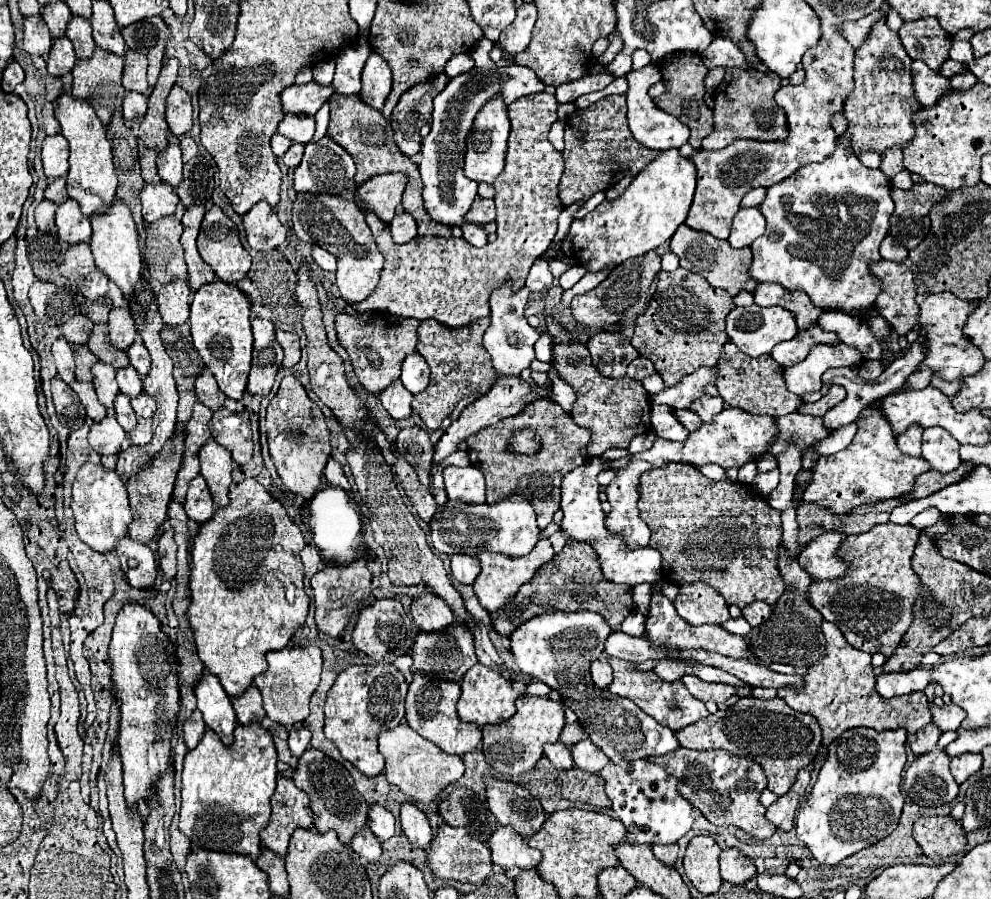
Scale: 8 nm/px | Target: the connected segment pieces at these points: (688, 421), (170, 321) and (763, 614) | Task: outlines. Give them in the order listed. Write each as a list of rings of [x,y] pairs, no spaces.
[[[677,409],[677,411],[673,411],[673,415],[677,417],[677,421],[679,421],[687,431],[693,431],[693,429],[701,427],[699,417],[697,417],[693,411],[689,411],[689,409]]]
[[[169,281],[157,293],[159,313],[165,325],[183,325],[189,321],[189,285],[187,281]]]
[[[753,601],[753,603],[745,605],[741,611],[743,611],[745,621],[747,621],[751,627],[761,625],[761,623],[763,623],[765,619],[769,619],[769,615],[771,615],[771,607],[769,607],[765,601]]]

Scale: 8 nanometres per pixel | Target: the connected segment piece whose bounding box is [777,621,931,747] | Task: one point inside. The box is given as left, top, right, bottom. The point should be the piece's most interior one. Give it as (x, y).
(839, 691)

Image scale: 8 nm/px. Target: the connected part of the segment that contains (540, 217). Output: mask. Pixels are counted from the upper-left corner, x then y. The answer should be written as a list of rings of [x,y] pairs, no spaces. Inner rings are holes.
[[[545,91],[521,97],[509,105],[511,135],[505,169],[493,181],[497,191],[497,241],[487,243],[481,249],[455,237],[417,237],[407,245],[395,245],[389,225],[383,223],[365,203],[359,203],[385,263],[377,289],[369,299],[351,307],[361,313],[389,311],[393,315],[413,319],[433,317],[447,327],[463,327],[489,315],[487,301],[497,285],[511,279],[513,289],[521,289],[533,261],[551,245],[557,233],[557,217],[563,207],[557,197],[557,185],[565,163],[561,153],[553,149],[547,139],[551,125],[557,121],[557,107],[559,103],[555,95]]]

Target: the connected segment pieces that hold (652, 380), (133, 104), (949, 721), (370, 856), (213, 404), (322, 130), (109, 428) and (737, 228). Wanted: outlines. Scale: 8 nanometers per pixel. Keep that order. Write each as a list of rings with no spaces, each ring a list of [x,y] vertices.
[[[653,373],[653,375],[645,377],[645,379],[641,379],[641,385],[647,389],[649,395],[655,395],[655,393],[659,393],[659,391],[665,389],[665,385],[663,385],[663,381],[661,381],[661,377],[659,377],[657,373]]]
[[[127,91],[125,99],[123,99],[123,117],[125,119],[139,119],[145,115],[145,111],[147,111],[147,97],[141,93]]]
[[[943,705],[943,707],[937,707],[941,709],[941,713],[937,713],[937,719],[935,719],[935,713],[933,713],[933,721],[937,723],[937,727],[941,731],[957,731],[961,721],[965,719],[965,711],[957,705]]]
[[[359,829],[359,833],[355,833],[351,847],[357,851],[359,857],[363,857],[365,861],[379,861],[381,857],[381,843],[377,841],[377,837],[373,837],[373,833],[369,833],[369,829]]]
[[[203,369],[201,375],[195,381],[195,393],[203,405],[207,405],[211,411],[217,411],[225,403],[225,395],[217,387],[217,381],[209,369]]]
[[[325,103],[323,107],[321,107],[321,111],[315,115],[315,121],[317,121],[317,131],[315,131],[315,135],[313,135],[313,141],[319,141],[321,137],[325,137],[325,133],[327,133],[327,121],[329,121],[329,105]]]
[[[107,413],[107,417],[99,423],[93,423],[89,431],[89,443],[95,453],[99,455],[115,455],[119,453],[119,447],[125,439],[125,431],[117,423],[113,413]]]
[[[757,207],[741,209],[733,219],[731,235],[727,241],[731,243],[731,247],[741,249],[751,245],[757,237],[761,237],[763,231],[765,231],[765,217]]]

